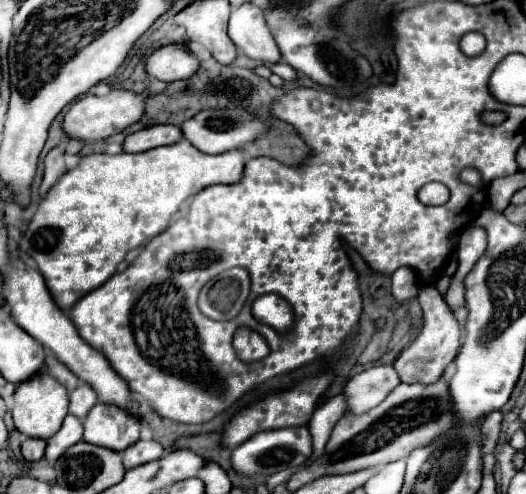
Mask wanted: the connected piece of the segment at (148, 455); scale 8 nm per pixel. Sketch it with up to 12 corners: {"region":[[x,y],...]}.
{"region":[[138,441],[124,453],[124,467],[134,469],[156,461],[164,447],[154,441]]}

